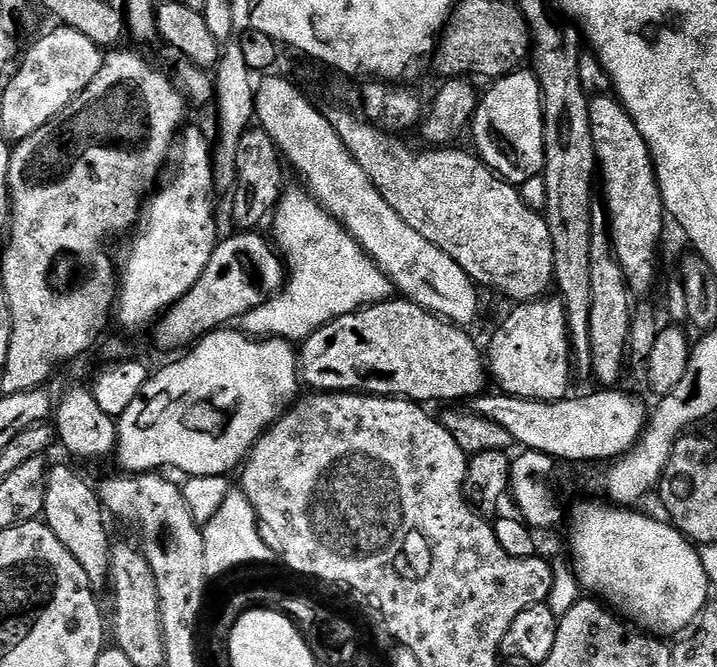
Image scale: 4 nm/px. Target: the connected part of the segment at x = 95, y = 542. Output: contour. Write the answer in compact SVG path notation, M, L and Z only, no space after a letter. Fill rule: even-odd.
M52 464L48 469L46 478L46 498L44 499L43 523L54 530L54 538L78 558L78 566L86 570L86 578L94 586L104 586L108 582L110 570L110 550L113 541L108 540L108 528L104 525L106 509L100 503L100 498L95 487L92 488L72 468L64 464Z

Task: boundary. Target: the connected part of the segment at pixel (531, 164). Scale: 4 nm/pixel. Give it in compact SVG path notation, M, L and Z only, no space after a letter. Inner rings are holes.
M517 70L508 76L499 77L488 93L479 97L476 114L470 125L470 136L476 143L475 155L495 176L501 176L507 184L517 186L527 179L541 175L544 170L544 107L542 106L542 90L538 86L536 76L530 70Z

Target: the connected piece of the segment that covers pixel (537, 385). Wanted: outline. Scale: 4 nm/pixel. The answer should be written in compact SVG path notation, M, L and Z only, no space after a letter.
M541 298L515 305L516 308L504 320L504 325L497 330L486 344L486 364L490 376L496 379L495 387L499 391L527 400L563 400L569 395L568 387L572 384L574 357L572 344L568 341L568 323L564 313L564 303L559 298Z

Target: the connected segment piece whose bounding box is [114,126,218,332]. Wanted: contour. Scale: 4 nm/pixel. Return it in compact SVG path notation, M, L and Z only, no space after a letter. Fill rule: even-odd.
M191 126L183 129L178 143L172 149L170 171L167 176L159 185L155 195L145 203L140 213L139 221L134 229L136 237L133 238L132 245L128 248L128 261L124 264L124 272L122 268L118 276L114 320L115 323L117 320L122 327L129 328L132 332L146 327L148 323L149 327L157 317L167 312L173 304L178 303L188 293L188 290L194 286L194 282L198 282L198 278L206 270L218 243L216 204L212 201L212 192L214 193L216 184L212 174L210 140L208 142L198 129L191 128Z

